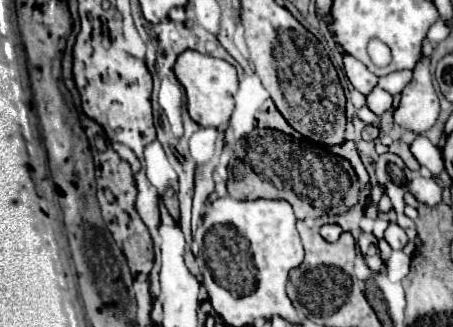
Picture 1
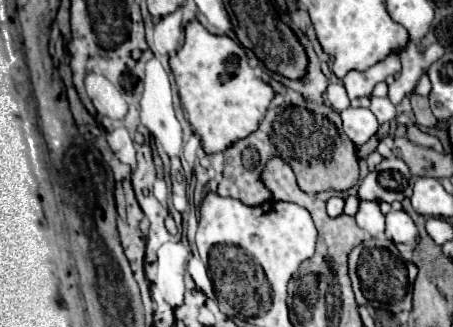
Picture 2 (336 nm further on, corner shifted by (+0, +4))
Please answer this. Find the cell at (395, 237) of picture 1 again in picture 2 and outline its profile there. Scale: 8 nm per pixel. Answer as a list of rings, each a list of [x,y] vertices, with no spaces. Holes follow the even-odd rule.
[[[401,210],[401,212],[389,212],[387,214],[387,228],[385,228],[385,236],[397,244],[399,250],[403,252],[411,252],[417,244],[417,226],[413,224],[413,220]]]

